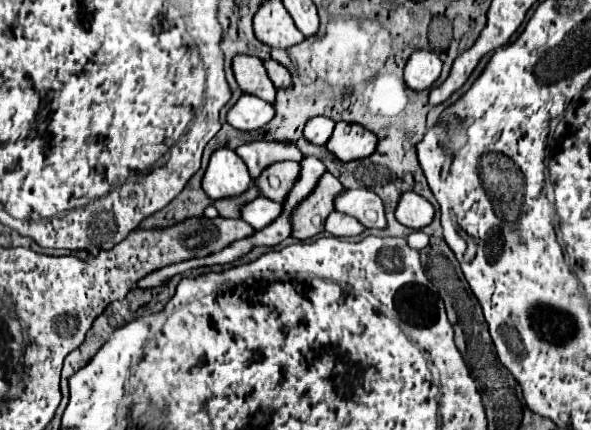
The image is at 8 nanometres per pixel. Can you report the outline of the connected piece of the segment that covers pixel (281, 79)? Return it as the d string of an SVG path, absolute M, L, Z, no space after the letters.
M265 58L265 68L267 68L267 74L271 78L271 82L277 86L277 88L287 88L291 86L291 76L287 72L287 68L283 68L279 62L275 62L273 58Z

